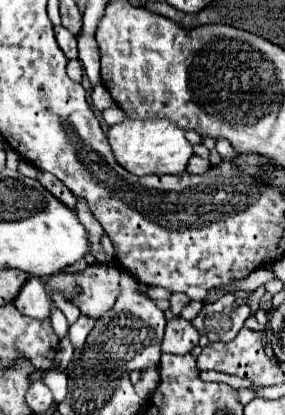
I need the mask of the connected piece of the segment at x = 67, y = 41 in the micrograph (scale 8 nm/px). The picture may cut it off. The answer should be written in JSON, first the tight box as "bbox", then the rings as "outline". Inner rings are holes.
{"bbox":[55,26,77,60],"outline":[[[55,26],[55,38],[57,38],[57,44],[59,48],[63,50],[63,54],[71,60],[71,58],[77,58],[77,40],[75,36],[63,28],[63,26]]]}

